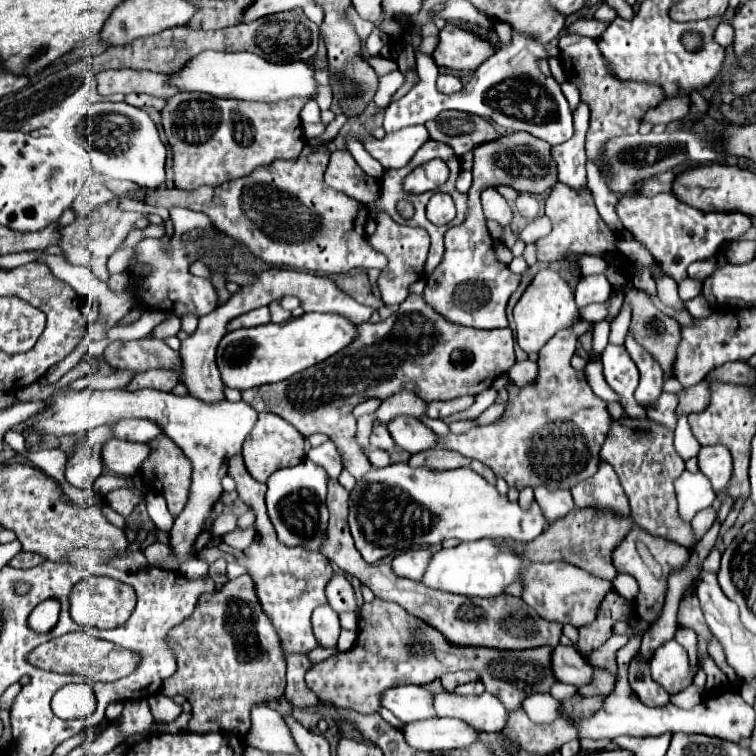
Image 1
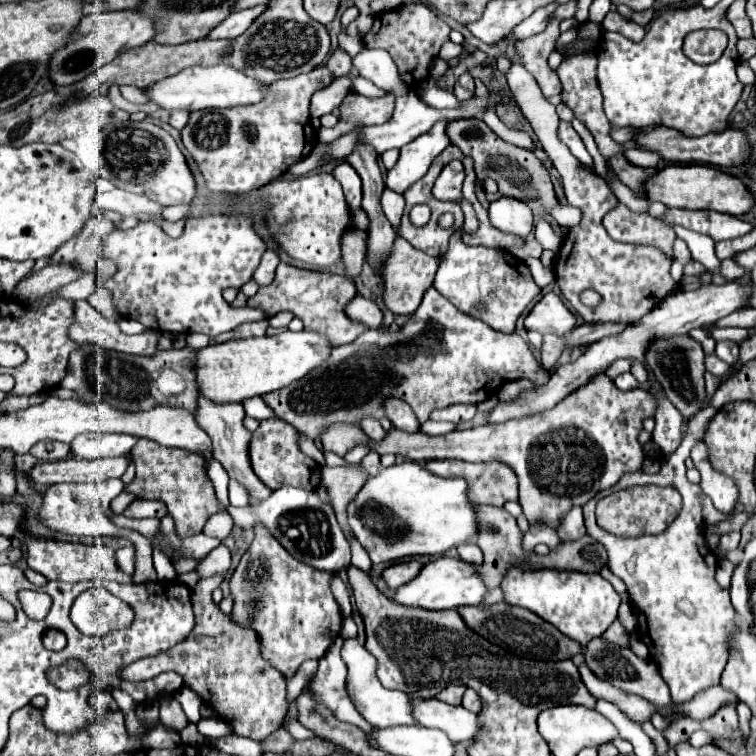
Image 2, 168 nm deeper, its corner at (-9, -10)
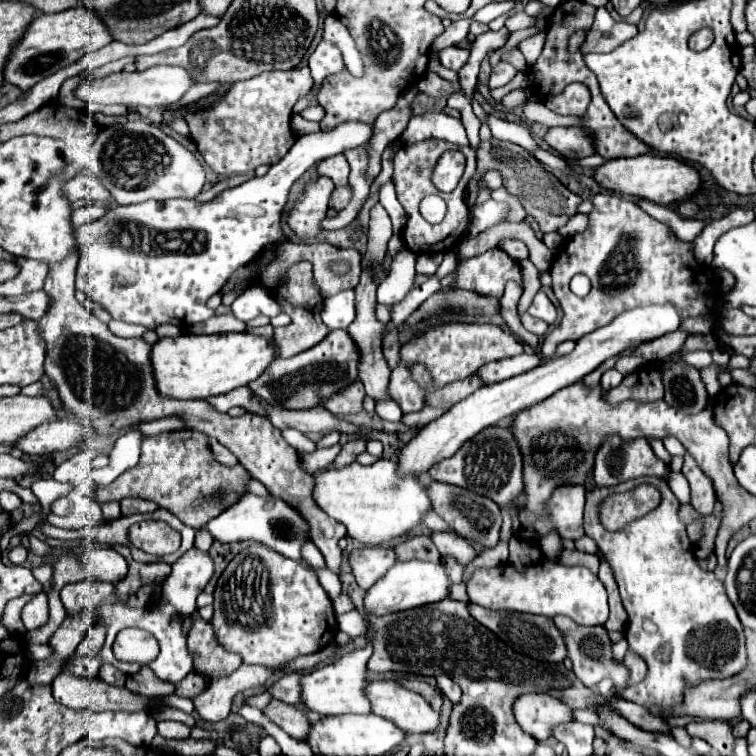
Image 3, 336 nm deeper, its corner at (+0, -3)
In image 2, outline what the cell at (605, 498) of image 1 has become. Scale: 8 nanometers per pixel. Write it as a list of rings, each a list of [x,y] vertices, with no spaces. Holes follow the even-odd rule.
[[[707,406],[705,410],[695,414],[695,418],[689,418],[689,434],[683,438],[681,446],[673,452],[673,456],[663,460],[661,470],[657,474],[647,474],[643,470],[637,470],[637,472],[631,472],[631,474],[623,474],[621,480],[613,488],[599,492],[595,498],[591,498],[583,506],[587,534],[593,536],[597,542],[601,542],[607,548],[607,552],[609,552],[609,562],[607,562],[609,570],[627,584],[627,592],[629,592],[629,596],[631,596],[631,600],[633,600],[633,604],[637,608],[637,620],[645,624],[643,626],[645,632],[640,634],[643,635],[641,640],[647,644],[651,660],[657,664],[659,674],[667,682],[667,686],[671,690],[671,698],[673,698],[675,704],[689,702],[695,694],[699,694],[699,690],[707,690],[707,688],[719,684],[719,676],[721,676],[721,672],[723,672],[723,668],[727,664],[727,658],[729,658],[729,646],[727,646],[729,642],[727,640],[729,640],[731,630],[735,630],[735,620],[737,620],[737,614],[735,614],[735,610],[733,610],[733,606],[729,602],[729,592],[723,590],[715,582],[715,568],[707,568],[707,562],[699,552],[699,544],[701,544],[701,538],[703,538],[703,504],[701,504],[701,498],[699,498],[701,490],[699,490],[699,484],[691,484],[687,480],[687,476],[685,476],[685,458],[689,456],[689,452],[695,446],[695,442],[699,442],[703,438],[705,426],[707,426],[707,422],[711,420],[711,416],[715,412],[717,410],[713,406]],[[637,484],[675,486],[683,496],[681,514],[675,518],[675,522],[663,534],[657,534],[657,536],[643,534],[643,536],[627,538],[627,536],[617,536],[617,534],[611,534],[611,532],[601,532],[601,526],[595,520],[595,504],[603,496],[607,496],[611,492],[617,492],[617,490],[623,490],[623,488],[631,488],[631,486],[637,486]]]

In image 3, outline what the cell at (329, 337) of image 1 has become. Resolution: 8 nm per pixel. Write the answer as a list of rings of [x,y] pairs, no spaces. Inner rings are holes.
[[[184,333],[174,339],[158,339],[150,351],[154,381],[162,397],[174,399],[206,399],[224,395],[236,387],[258,379],[276,359],[274,341],[250,333],[226,335],[192,335]]]

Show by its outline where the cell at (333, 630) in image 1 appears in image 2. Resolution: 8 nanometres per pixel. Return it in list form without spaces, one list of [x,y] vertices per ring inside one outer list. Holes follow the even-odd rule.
[[[339,636],[333,642],[333,646],[327,650],[327,654],[319,660],[319,670],[309,682],[309,688],[319,700],[327,704],[329,710],[333,710],[333,714],[339,720],[351,722],[359,726],[361,730],[371,732],[375,730],[375,726],[367,726],[367,722],[363,722],[363,716],[357,714],[349,694],[343,692],[345,678],[347,678],[347,666],[341,658],[341,646],[343,646],[343,638]]]

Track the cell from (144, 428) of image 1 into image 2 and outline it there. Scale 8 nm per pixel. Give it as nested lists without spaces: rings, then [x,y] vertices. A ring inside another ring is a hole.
[[[89,432],[73,440],[71,452],[75,454],[75,458],[87,458],[87,460],[105,458],[105,456],[127,456],[133,450],[135,442],[137,440],[129,434]]]

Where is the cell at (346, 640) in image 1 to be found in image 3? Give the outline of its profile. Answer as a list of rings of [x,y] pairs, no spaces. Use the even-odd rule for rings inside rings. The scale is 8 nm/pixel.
[[[356,649],[352,653],[342,655],[338,661],[328,663],[324,667],[316,667],[312,671],[304,671],[300,677],[300,699],[302,705],[320,715],[346,715],[346,713],[370,713],[370,701],[364,695],[366,679],[366,663],[372,655],[372,649]]]

